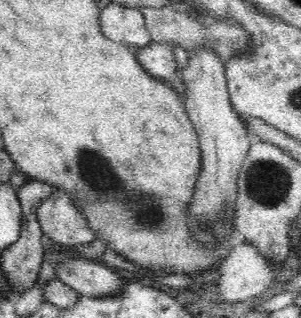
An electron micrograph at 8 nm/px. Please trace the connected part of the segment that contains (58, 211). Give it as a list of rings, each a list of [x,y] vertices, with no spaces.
[[[57,191],[38,208],[38,221],[42,235],[55,244],[83,245],[96,240],[82,209],[72,201],[72,195]]]

